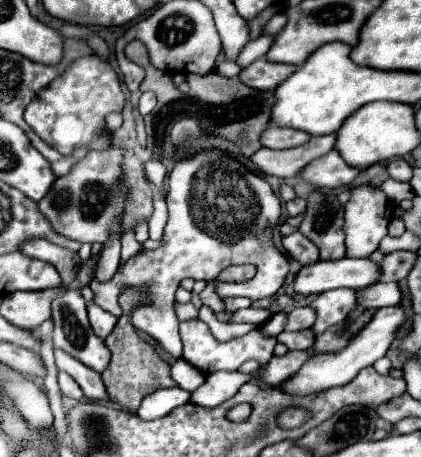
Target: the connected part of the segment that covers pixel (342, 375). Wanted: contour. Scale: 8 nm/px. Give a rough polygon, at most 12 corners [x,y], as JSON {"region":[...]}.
{"region":[[381,307],[339,353],[309,359],[283,389],[345,385],[387,353],[403,307]]}

